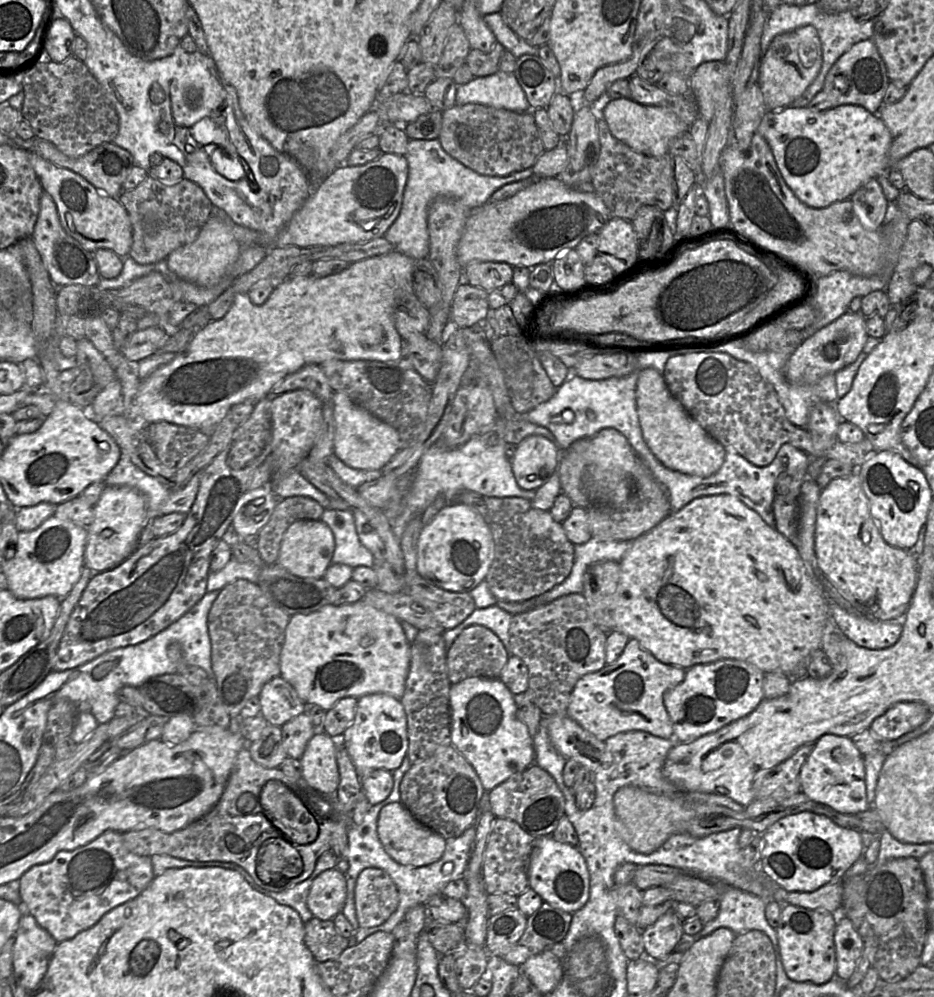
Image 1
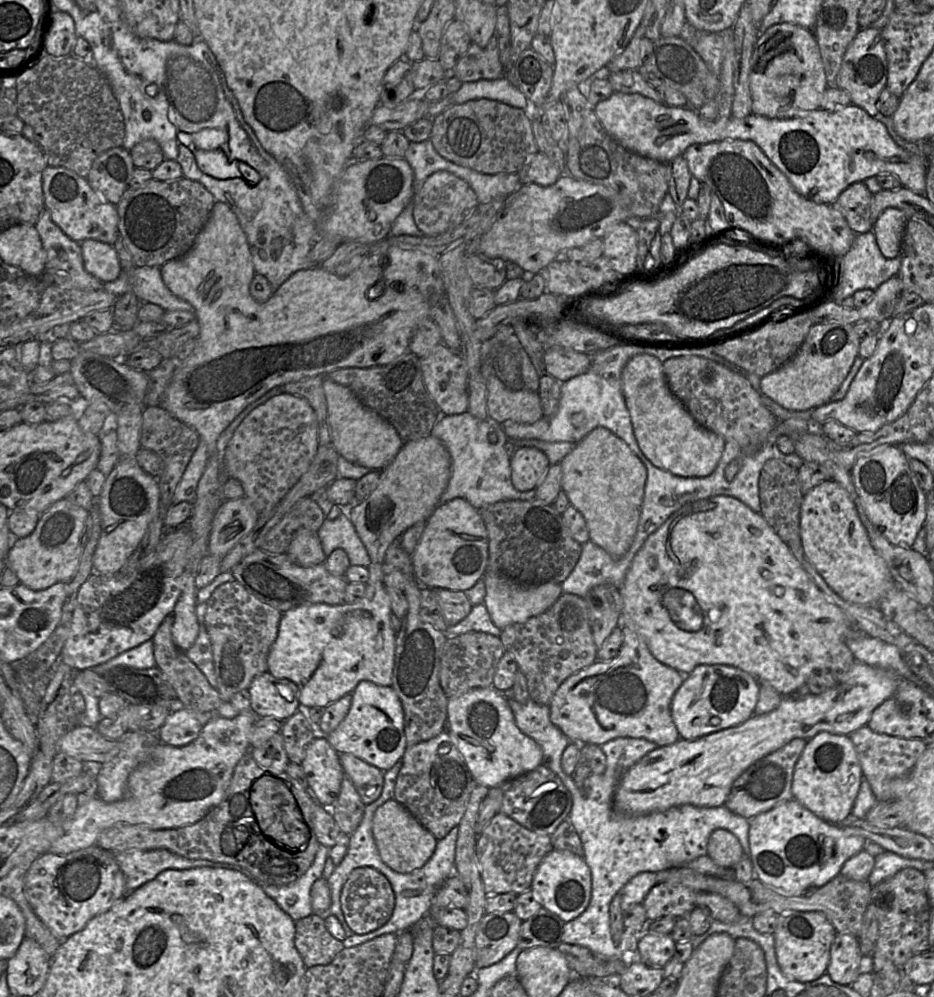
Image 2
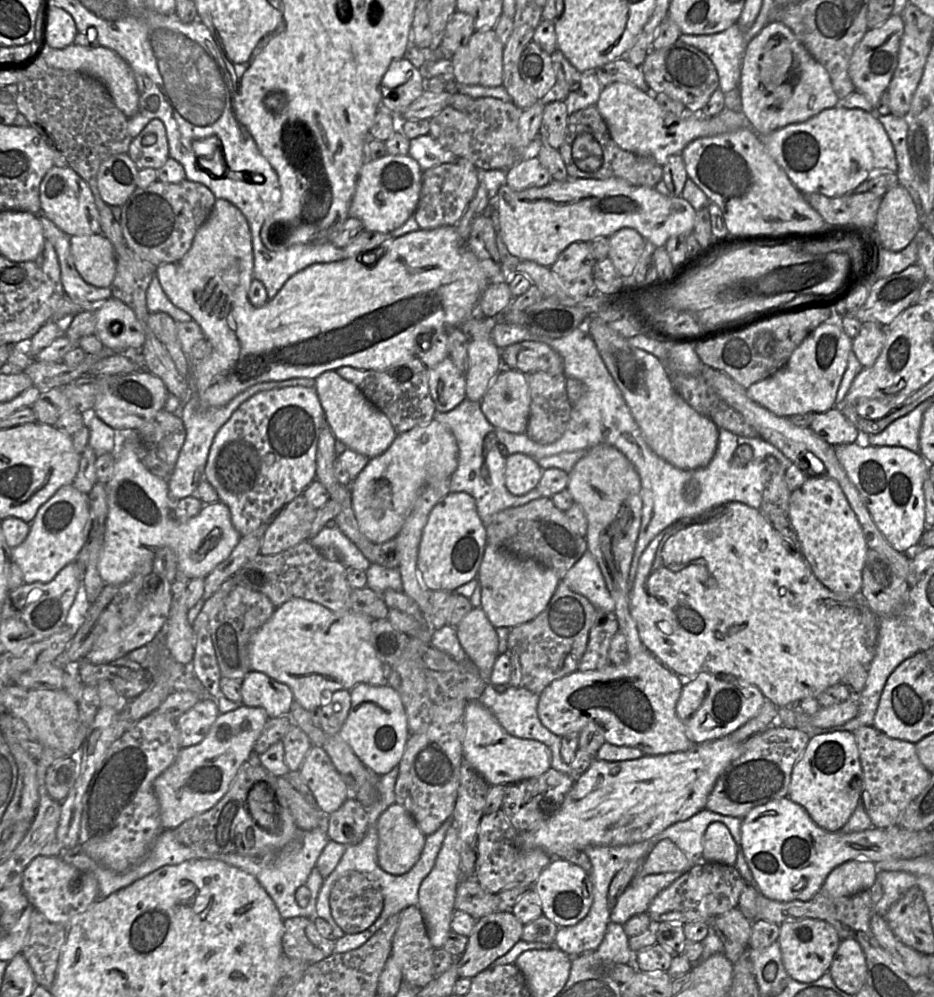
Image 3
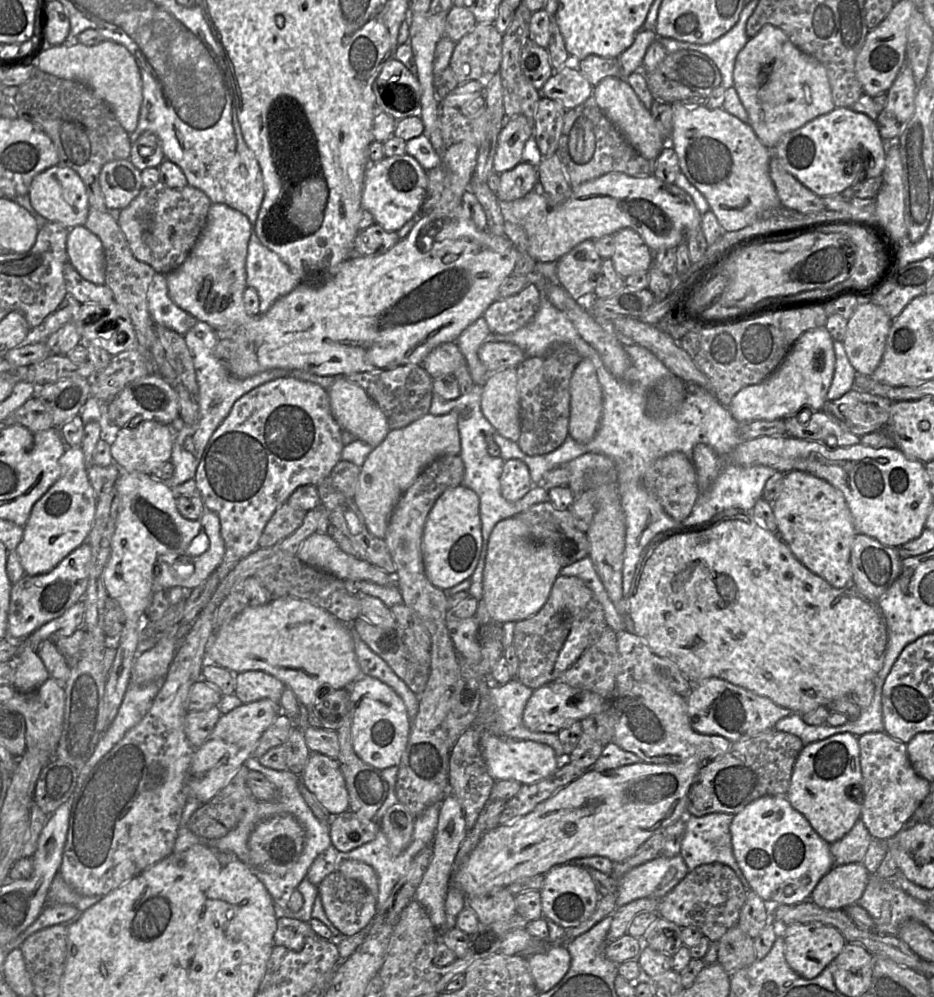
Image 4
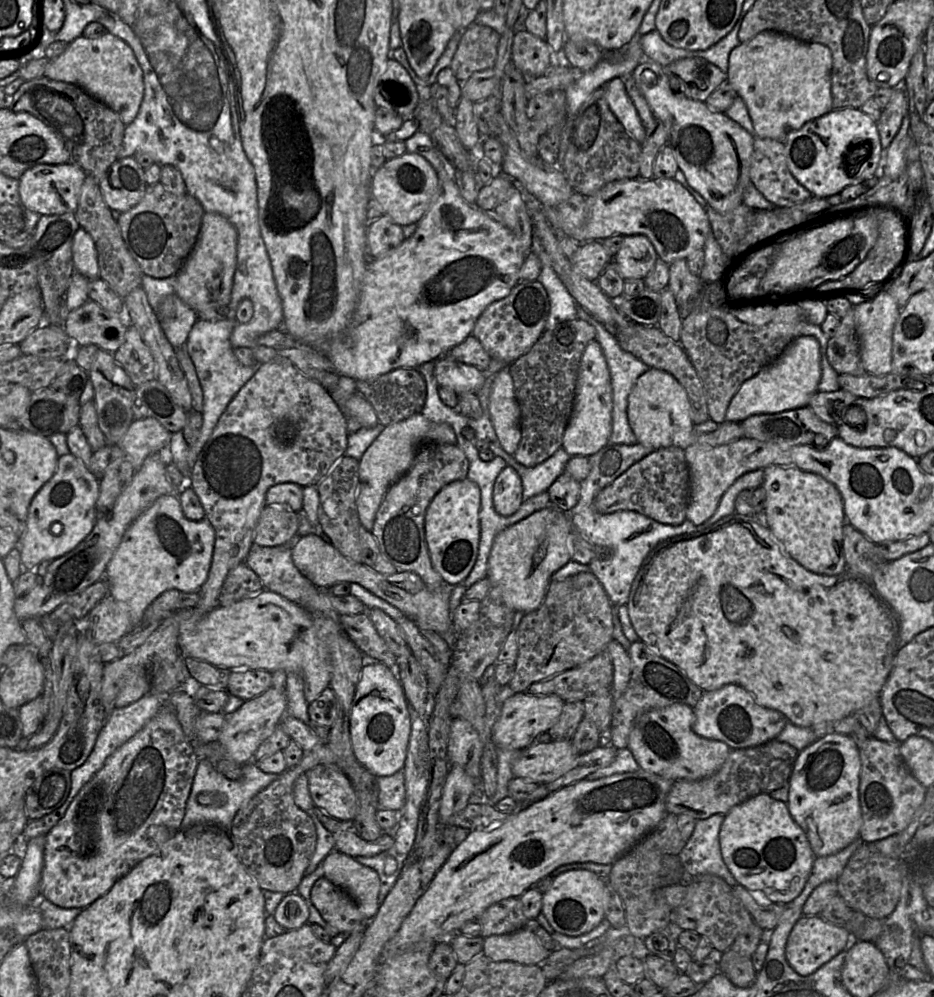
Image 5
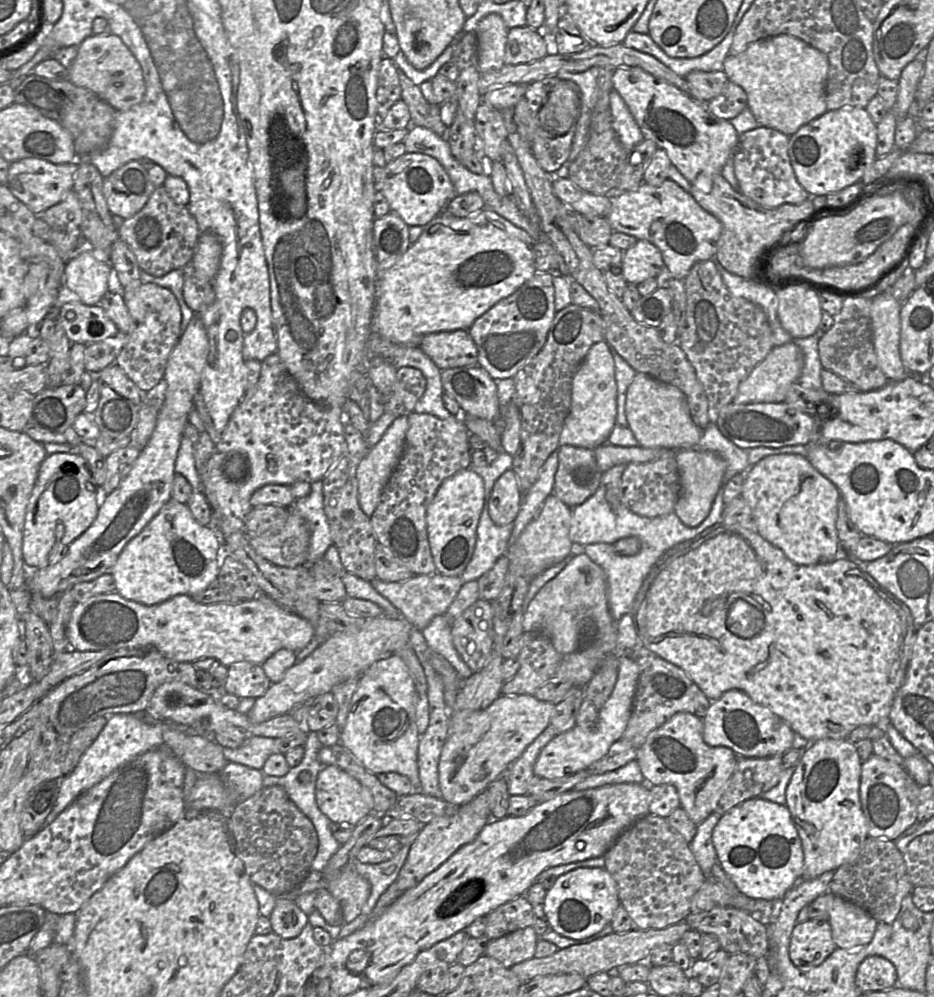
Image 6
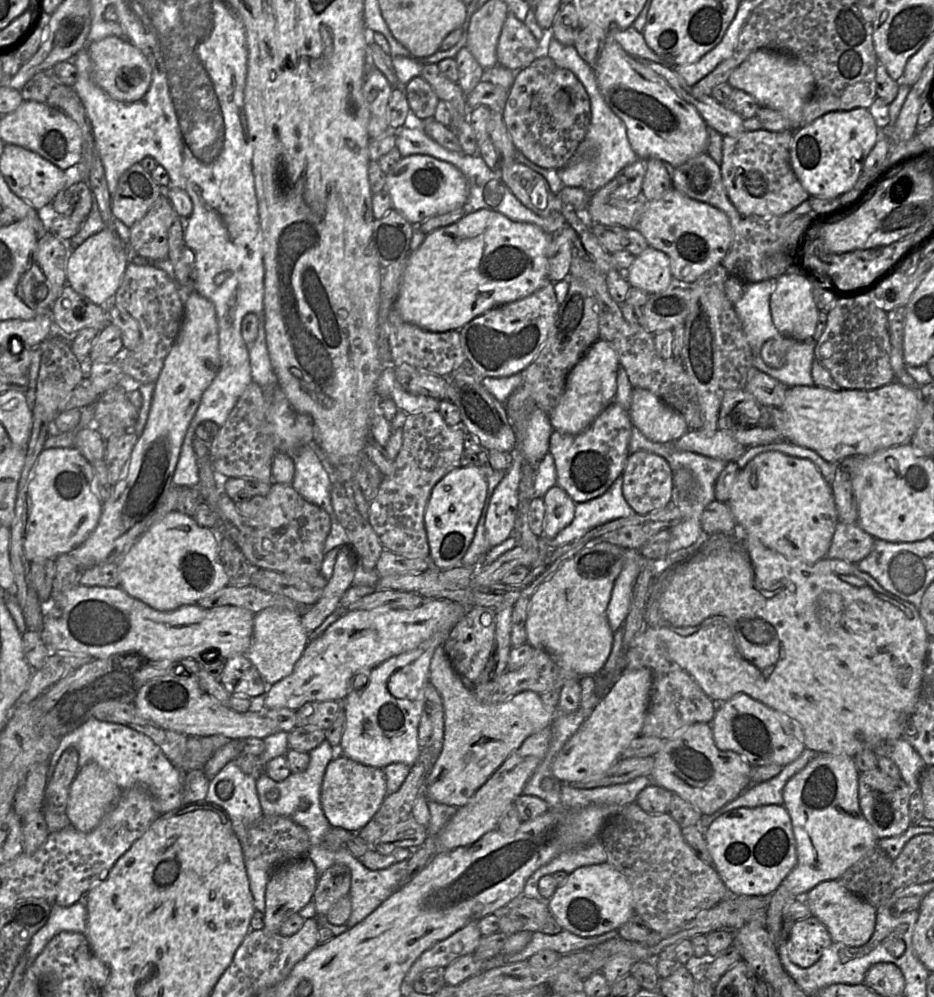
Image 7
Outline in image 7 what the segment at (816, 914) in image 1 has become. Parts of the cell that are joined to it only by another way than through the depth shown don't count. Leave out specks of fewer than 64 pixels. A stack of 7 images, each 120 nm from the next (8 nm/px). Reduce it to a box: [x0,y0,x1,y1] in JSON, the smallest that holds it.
[786,916,833,968]

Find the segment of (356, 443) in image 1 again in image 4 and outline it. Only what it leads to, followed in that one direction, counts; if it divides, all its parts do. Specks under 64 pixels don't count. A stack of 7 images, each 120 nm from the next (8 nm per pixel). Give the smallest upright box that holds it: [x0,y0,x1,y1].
[327,377,390,448]

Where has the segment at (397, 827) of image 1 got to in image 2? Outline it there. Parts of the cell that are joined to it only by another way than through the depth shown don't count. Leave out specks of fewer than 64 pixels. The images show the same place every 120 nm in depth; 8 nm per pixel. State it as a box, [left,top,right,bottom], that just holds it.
[372,799,437,873]

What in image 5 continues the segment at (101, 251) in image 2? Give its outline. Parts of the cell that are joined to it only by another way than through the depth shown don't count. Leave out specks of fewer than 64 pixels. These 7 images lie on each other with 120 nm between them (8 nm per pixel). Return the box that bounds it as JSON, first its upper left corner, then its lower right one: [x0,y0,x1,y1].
[72,227,99,280]

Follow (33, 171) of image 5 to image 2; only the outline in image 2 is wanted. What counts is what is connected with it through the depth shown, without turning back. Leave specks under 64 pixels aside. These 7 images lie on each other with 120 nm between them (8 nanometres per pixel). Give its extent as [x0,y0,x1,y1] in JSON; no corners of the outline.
[42,165,119,246]

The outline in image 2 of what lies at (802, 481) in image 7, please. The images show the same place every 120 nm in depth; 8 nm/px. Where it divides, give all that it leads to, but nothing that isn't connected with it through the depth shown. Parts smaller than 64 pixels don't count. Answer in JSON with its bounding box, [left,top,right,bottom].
[800,480,896,606]

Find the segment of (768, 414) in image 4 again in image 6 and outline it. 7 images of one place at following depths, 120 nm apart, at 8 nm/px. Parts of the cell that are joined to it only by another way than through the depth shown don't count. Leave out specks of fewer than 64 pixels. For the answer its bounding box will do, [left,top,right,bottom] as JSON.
[733,342,804,404]

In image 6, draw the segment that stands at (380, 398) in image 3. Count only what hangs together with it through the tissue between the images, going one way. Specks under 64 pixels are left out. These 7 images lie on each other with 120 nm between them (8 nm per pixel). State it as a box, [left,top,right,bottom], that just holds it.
[381,366,426,417]

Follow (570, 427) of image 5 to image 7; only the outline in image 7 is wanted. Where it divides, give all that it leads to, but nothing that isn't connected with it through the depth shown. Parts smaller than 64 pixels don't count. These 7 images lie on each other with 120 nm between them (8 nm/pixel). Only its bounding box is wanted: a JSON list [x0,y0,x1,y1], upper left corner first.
[549,338,619,434]

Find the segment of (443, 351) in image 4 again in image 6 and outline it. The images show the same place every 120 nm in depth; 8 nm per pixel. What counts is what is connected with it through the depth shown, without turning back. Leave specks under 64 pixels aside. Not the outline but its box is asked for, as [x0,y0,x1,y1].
[441,366,500,422]

